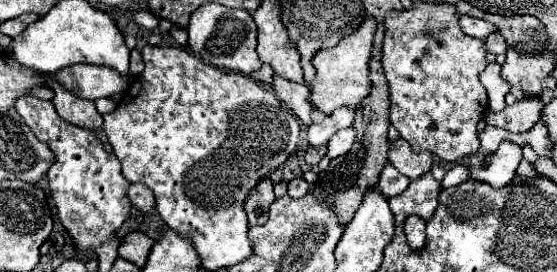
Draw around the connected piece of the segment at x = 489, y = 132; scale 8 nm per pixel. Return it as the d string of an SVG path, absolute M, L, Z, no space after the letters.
M487 126L481 134L481 146L487 150L487 152L495 152L499 148L499 144L503 140L511 140L511 142L521 142L521 134L511 134L511 132L505 132L501 128L493 128L493 126Z

